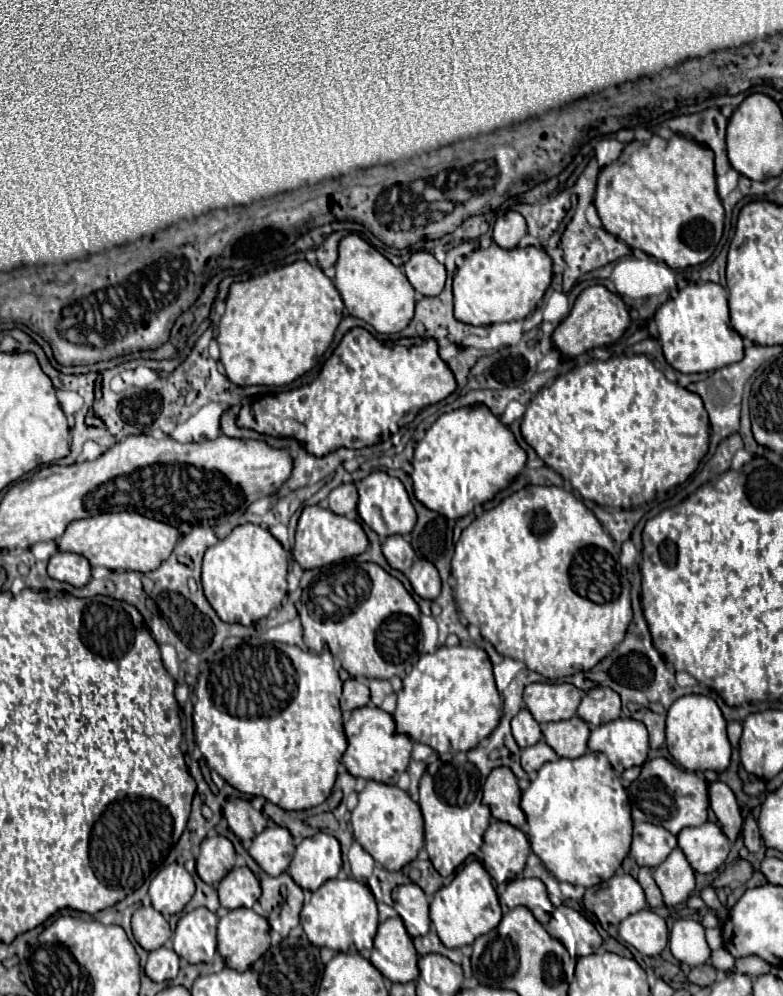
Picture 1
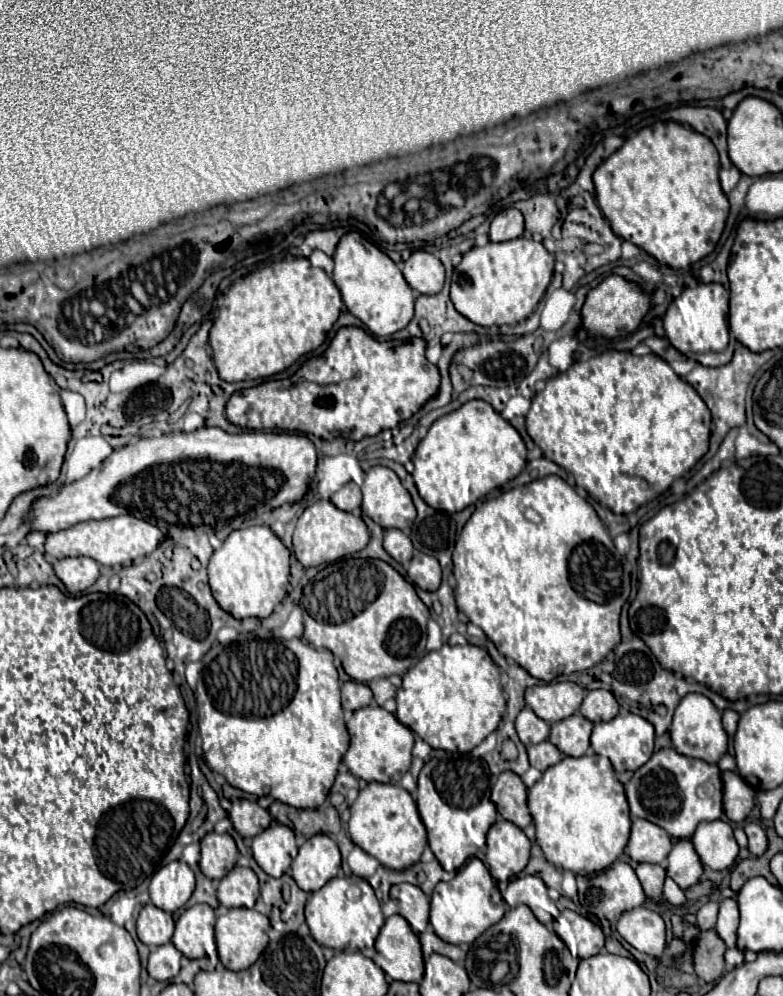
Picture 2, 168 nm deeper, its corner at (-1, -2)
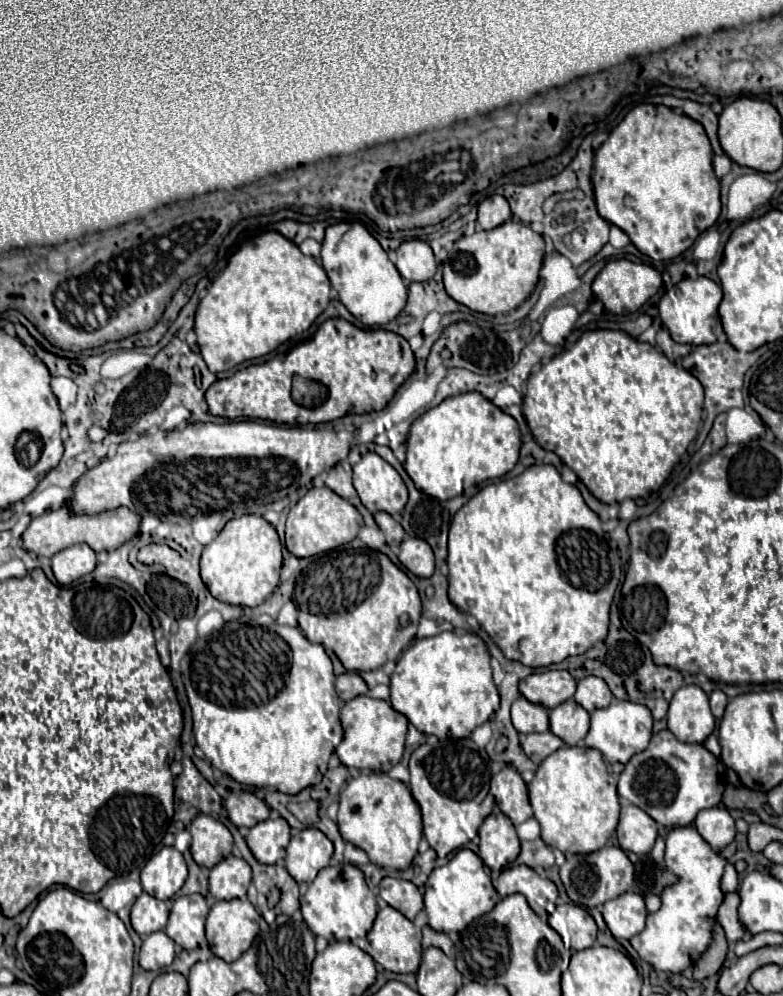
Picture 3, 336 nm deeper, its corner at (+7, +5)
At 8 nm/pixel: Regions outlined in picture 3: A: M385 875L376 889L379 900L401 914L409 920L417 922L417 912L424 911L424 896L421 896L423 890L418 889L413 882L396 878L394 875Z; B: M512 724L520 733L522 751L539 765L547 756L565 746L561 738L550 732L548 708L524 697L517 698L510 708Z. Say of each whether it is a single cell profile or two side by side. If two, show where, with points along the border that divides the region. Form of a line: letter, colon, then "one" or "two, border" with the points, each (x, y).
A: one
B: two, border (549, 731), (531, 732), (521, 736)

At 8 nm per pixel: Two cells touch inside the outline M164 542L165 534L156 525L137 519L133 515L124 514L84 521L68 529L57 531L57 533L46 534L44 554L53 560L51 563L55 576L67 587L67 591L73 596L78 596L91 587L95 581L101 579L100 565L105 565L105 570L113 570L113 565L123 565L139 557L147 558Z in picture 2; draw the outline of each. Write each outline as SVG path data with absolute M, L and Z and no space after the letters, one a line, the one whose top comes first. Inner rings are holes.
M124 514L106 519L84 521L68 529L57 531L57 533L46 534L44 554L51 560L80 556L91 557L99 565L105 565L105 570L113 570L113 565L123 565L139 557L147 558L164 542L165 534L156 525L151 525L143 519L137 519L133 515Z
M91 557L53 559L51 563L55 576L62 581L67 591L73 596L84 593L102 577L99 575L99 572L102 573L99 563Z

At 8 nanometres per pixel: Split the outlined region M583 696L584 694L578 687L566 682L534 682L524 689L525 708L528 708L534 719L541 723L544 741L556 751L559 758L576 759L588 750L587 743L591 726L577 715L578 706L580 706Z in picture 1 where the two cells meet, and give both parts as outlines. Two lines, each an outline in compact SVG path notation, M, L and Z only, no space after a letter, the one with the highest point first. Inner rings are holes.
M534 682L523 692L525 708L538 723L563 721L577 715L584 694L572 683Z
M578 715L563 721L541 724L541 730L544 741L556 751L559 758L576 759L588 750L591 726Z

